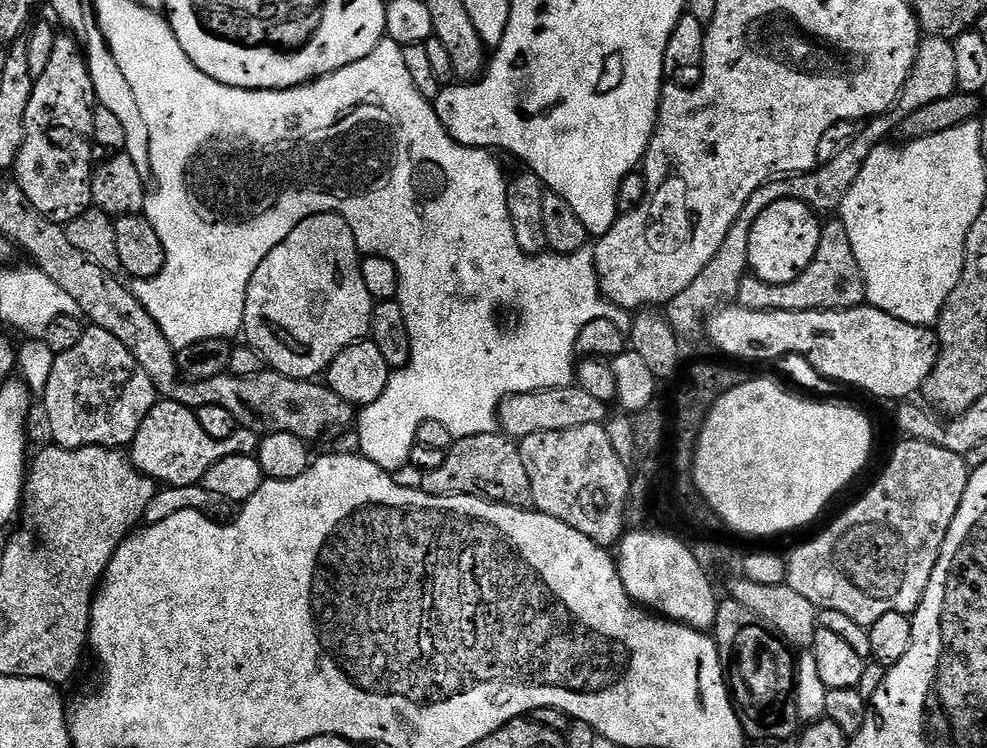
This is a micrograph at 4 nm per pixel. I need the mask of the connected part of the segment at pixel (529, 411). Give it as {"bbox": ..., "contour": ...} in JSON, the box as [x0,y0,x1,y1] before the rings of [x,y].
{"bbox":[496,386,609,442],"contour":[[[578,386],[543,388],[505,396],[500,401],[500,408],[496,411],[499,431],[517,442],[524,440],[530,434],[546,434],[558,430],[574,430],[578,426],[604,424],[609,416],[609,405],[598,402],[598,398],[586,394],[586,390]]]}

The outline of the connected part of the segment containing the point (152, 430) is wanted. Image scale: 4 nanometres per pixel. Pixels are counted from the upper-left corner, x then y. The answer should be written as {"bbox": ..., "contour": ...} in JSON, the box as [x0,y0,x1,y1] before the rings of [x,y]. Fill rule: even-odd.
{"bbox":[130,398,261,488],"contour":[[[160,398],[150,414],[142,418],[142,426],[138,426],[138,434],[130,445],[130,459],[143,476],[149,476],[157,485],[185,488],[199,485],[206,470],[210,470],[214,462],[222,462],[222,458],[230,458],[234,454],[253,455],[260,447],[260,441],[261,437],[256,433],[241,427],[237,427],[230,438],[210,438],[210,434],[206,434],[206,430],[199,425],[193,409],[177,400]]]}

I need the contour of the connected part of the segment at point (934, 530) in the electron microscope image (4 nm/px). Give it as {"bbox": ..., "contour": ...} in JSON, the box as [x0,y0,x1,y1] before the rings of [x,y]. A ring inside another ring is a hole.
{"bbox":[786,438,970,629],"contour":[[[911,438],[901,441],[876,485],[853,508],[846,509],[821,536],[786,556],[788,587],[798,590],[798,594],[818,610],[839,610],[867,629],[885,614],[912,616],[915,613],[926,594],[926,586],[930,586],[934,566],[938,566],[950,522],[954,522],[954,514],[958,514],[970,475],[964,457],[942,446]]]}

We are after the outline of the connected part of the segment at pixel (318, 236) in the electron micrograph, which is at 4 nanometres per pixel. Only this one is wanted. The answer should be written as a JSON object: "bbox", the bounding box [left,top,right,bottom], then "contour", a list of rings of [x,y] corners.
{"bbox":[242,212,374,380],"contour":[[[323,212],[298,222],[298,226],[294,226],[294,230],[290,230],[290,234],[286,234],[286,238],[282,242],[278,242],[278,246],[274,246],[274,250],[270,250],[270,254],[266,254],[266,258],[262,258],[262,266],[258,266],[258,270],[254,270],[254,278],[250,278],[250,286],[246,290],[246,310],[242,329],[243,339],[248,339],[245,340],[247,347],[254,349],[271,371],[280,372],[295,380],[316,380],[319,372],[320,375],[327,373],[330,362],[334,362],[334,358],[338,358],[338,354],[342,354],[342,350],[346,350],[346,346],[357,344],[359,340],[365,339],[370,330],[374,299],[367,290],[366,283],[362,280],[361,261],[362,253],[354,242],[354,230],[350,230],[344,216],[339,216],[337,212]]]}

